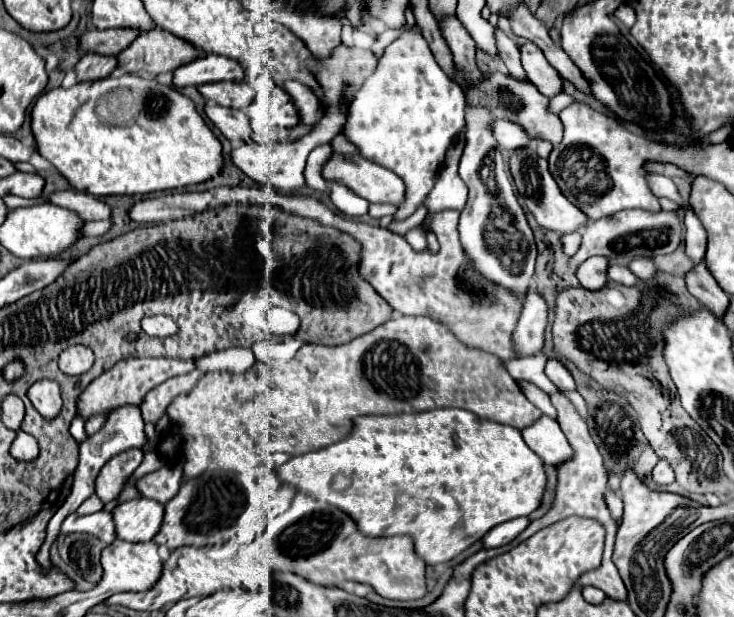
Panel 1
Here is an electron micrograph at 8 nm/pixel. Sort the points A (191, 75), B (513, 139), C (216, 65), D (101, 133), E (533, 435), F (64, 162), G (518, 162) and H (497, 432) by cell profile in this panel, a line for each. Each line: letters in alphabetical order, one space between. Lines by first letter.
A C
B
D F
E
G
H

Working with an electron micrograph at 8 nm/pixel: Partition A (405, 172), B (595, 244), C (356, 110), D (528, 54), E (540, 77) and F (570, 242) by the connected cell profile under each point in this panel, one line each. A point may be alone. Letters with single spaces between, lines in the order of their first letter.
A C
B
D E
F

